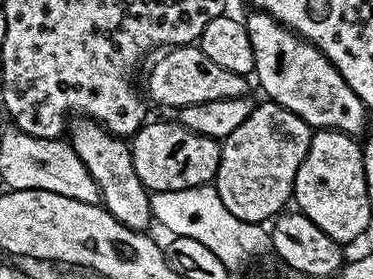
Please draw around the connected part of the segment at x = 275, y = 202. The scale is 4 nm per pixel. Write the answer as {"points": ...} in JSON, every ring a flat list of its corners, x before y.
{"points":[[272,100,262,102,254,104,251,115,220,142,221,158,215,178,219,199,223,199,227,211,254,223,268,222,288,206,285,204,290,204,295,175,314,134,299,115]]}

